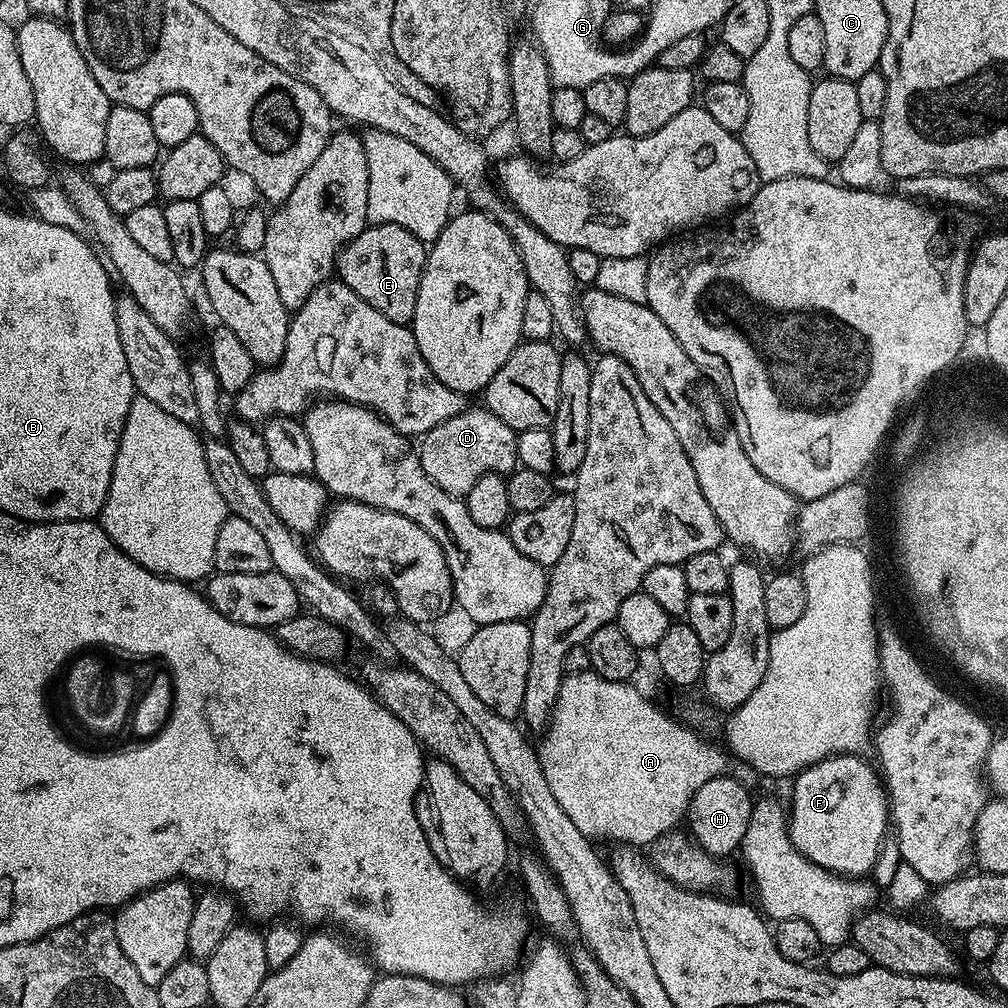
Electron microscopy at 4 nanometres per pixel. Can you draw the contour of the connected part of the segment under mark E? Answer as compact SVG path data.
M372 224L344 245L338 257L338 276L378 314L386 314L390 322L411 325L425 259L426 245L410 230L393 224Z

